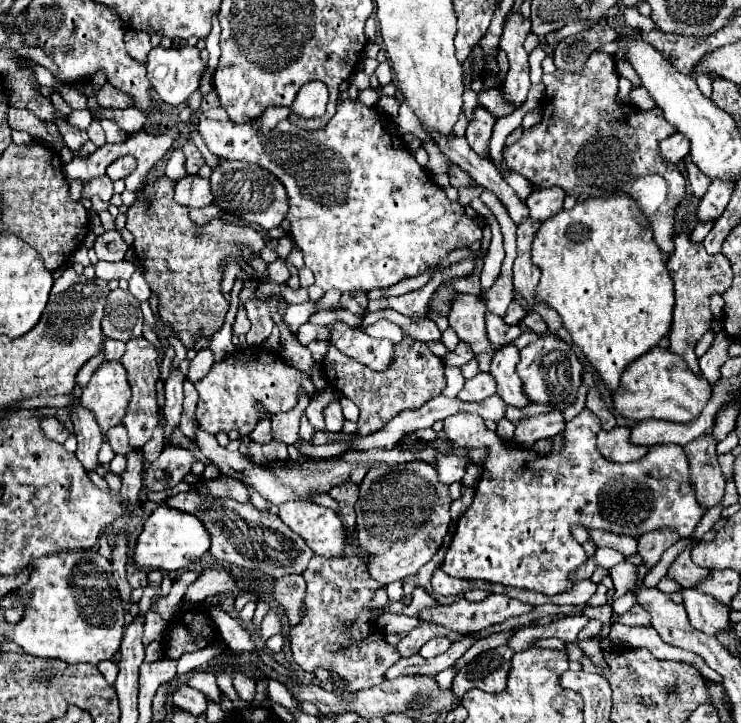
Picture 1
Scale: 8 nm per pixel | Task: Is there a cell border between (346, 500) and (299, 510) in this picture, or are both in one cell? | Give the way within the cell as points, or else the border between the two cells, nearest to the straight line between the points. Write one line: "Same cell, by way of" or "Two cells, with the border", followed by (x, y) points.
Two cells, with the border (337, 512), (338, 517), (342, 520), (342, 523), (344, 524), (345, 530)

